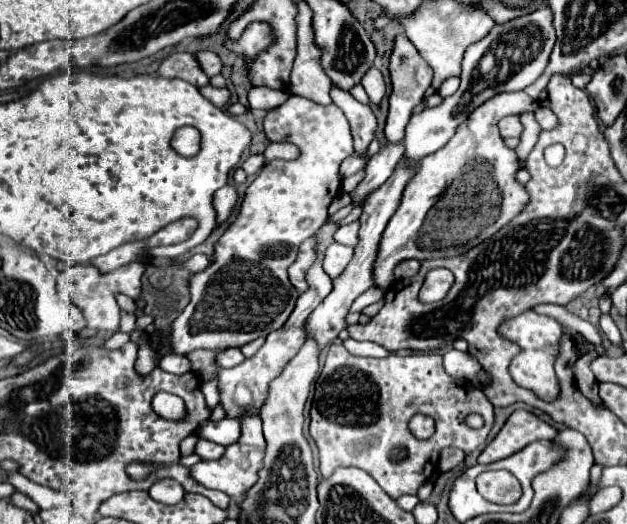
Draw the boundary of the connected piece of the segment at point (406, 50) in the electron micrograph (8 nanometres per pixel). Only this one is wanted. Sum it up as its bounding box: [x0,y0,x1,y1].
[385,35,433,143]

